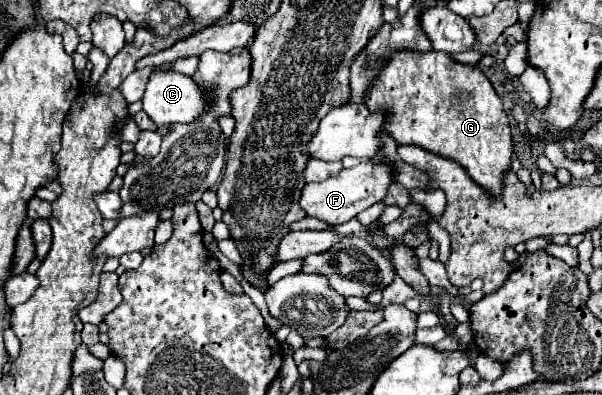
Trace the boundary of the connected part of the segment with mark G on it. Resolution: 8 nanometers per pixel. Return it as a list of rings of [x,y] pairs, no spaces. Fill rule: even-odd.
[[[434,50],[430,54],[398,52],[390,58],[382,74],[374,80],[374,86],[370,88],[370,94],[366,98],[366,106],[372,112],[388,112],[382,130],[390,134],[398,144],[414,144],[424,150],[430,150],[432,154],[450,158],[462,168],[466,168],[468,176],[478,182],[478,186],[482,186],[494,200],[502,196],[502,178],[510,170],[514,160],[514,150],[510,152],[510,124],[504,112],[502,98],[496,94],[490,80],[478,66],[458,64],[448,54]]]

